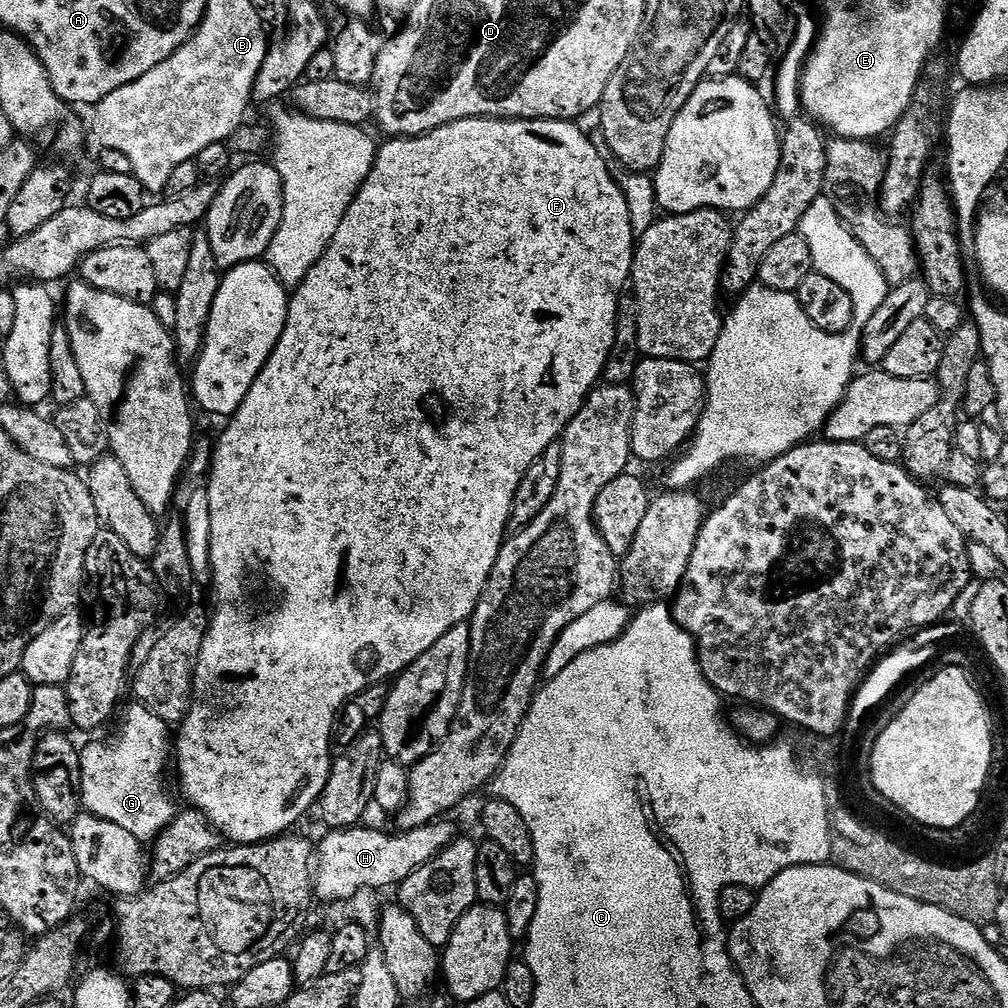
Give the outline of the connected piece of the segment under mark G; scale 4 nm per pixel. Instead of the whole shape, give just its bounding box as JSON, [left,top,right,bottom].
[80,702,178,842]

